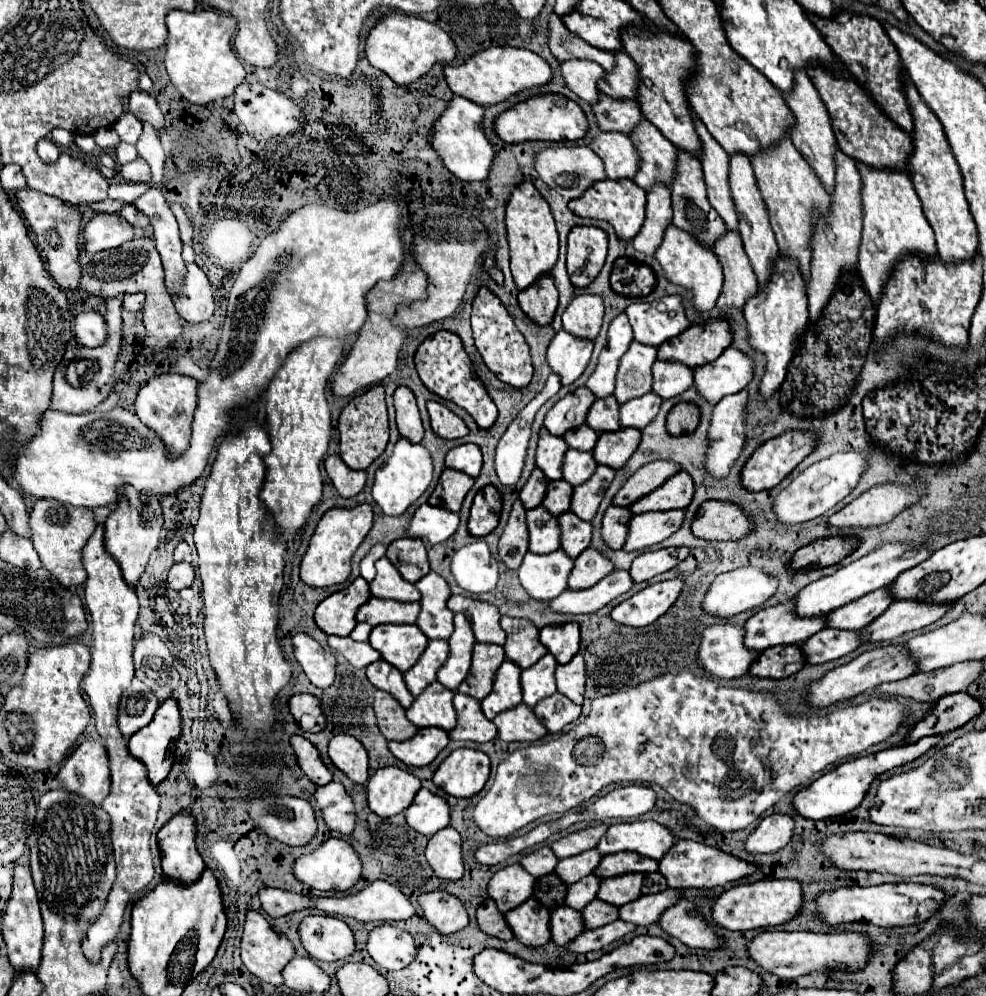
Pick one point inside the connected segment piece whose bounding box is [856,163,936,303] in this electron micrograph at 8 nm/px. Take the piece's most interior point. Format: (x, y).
(894, 224)

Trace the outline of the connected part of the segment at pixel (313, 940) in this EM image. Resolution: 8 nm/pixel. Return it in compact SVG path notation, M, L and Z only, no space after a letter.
M314 915L300 923L300 939L310 957L320 961L340 961L354 953L352 929L338 917Z

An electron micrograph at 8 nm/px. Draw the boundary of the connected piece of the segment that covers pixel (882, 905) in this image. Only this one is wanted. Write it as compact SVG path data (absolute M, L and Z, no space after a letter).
M882 883L876 887L842 887L832 893L824 893L818 899L820 919L830 925L866 921L878 927L902 927L912 923L924 923L928 917L944 907L946 895L936 885L918 883Z

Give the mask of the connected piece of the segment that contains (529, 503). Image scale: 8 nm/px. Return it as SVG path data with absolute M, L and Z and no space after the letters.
M536 467L528 479L528 483L524 485L524 489L520 491L520 499L524 503L526 509L534 509L538 505L542 505L542 499L546 495L546 487L548 487L548 479L546 475Z

